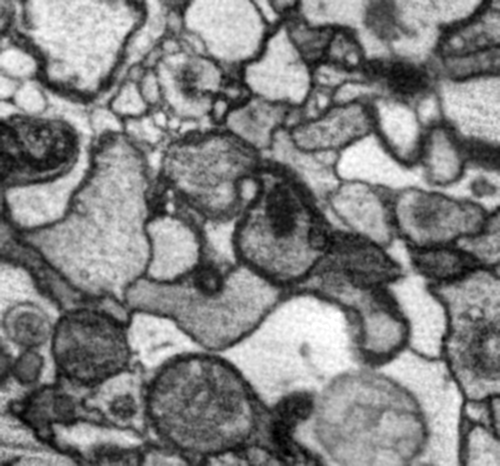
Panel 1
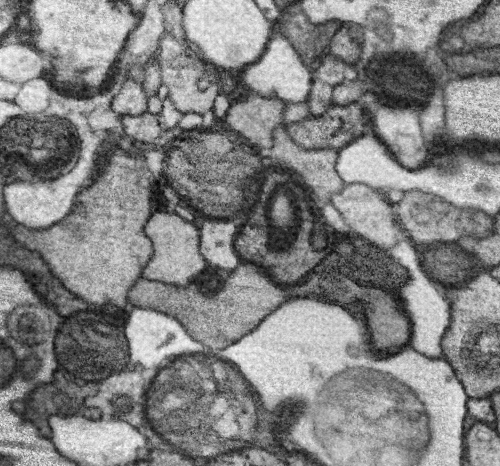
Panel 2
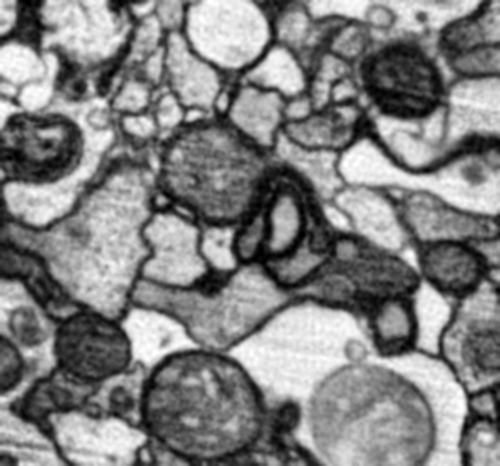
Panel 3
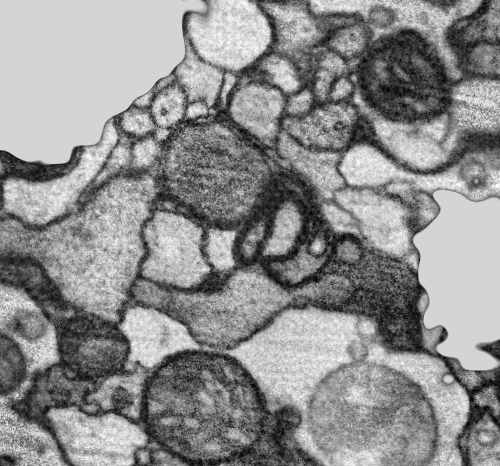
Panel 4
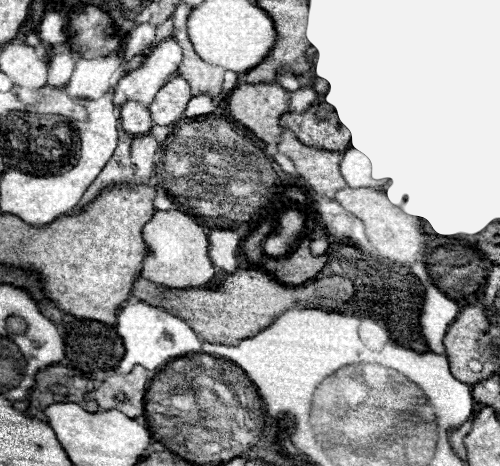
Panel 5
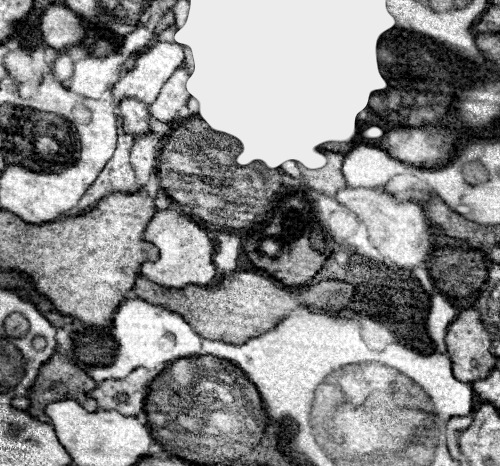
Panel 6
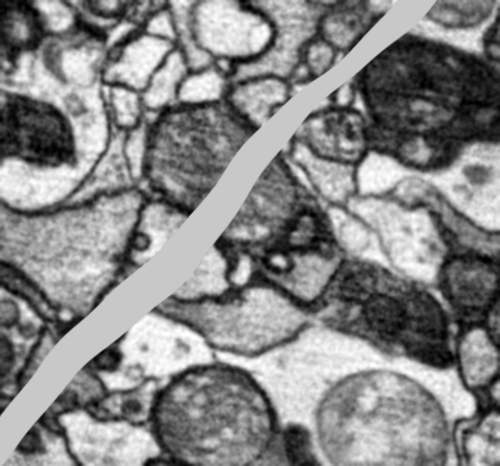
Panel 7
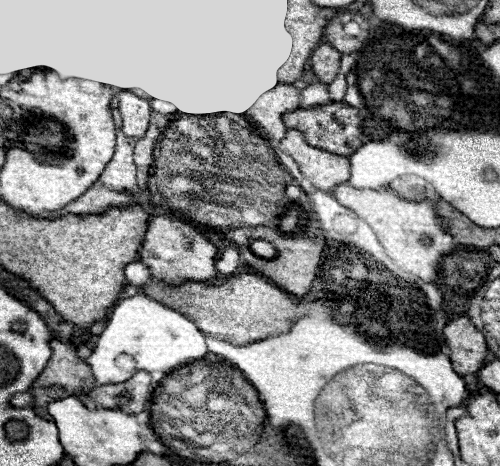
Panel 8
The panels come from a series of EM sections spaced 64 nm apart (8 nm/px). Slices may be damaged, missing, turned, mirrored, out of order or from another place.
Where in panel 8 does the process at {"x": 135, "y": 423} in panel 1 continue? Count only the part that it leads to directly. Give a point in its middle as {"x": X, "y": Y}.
{"x": 132, "y": 397}

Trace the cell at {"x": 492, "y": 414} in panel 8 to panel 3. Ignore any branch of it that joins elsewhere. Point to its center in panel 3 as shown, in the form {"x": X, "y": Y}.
{"x": 496, "y": 464}

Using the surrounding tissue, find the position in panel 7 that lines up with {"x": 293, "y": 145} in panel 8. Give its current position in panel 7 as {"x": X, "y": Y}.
{"x": 304, "y": 156}

